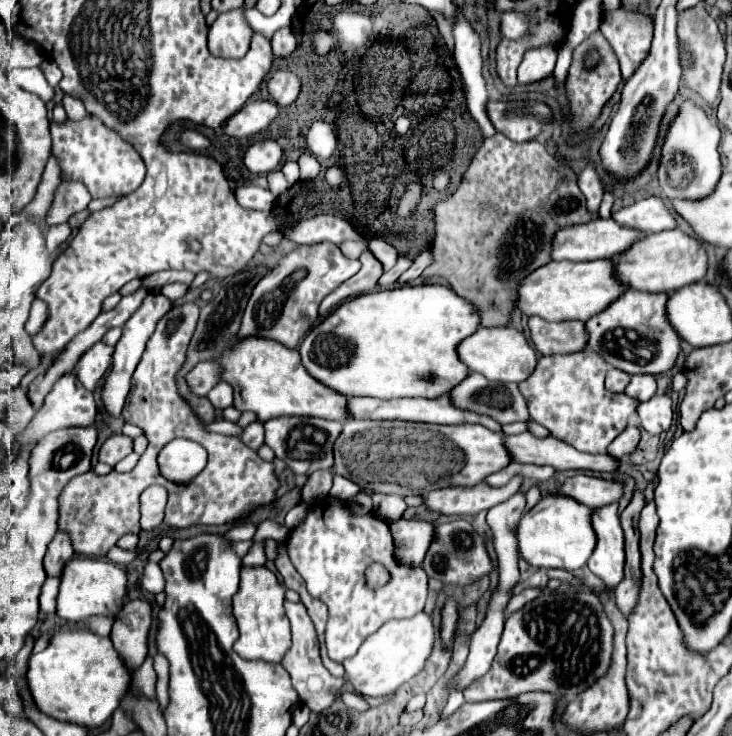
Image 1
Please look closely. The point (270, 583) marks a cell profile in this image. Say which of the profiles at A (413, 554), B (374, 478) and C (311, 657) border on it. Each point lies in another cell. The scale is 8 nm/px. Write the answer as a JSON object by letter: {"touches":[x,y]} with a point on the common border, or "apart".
{"A":"apart","B":"apart","C":{"touches":[290,630]}}

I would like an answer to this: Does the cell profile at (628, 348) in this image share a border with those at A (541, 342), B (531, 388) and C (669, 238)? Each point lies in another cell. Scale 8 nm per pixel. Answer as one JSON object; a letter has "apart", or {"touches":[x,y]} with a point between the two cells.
{"A":{"touches":[586,333]},"B":{"touches":[599,355]},"C":{"touches":[649,291]}}

